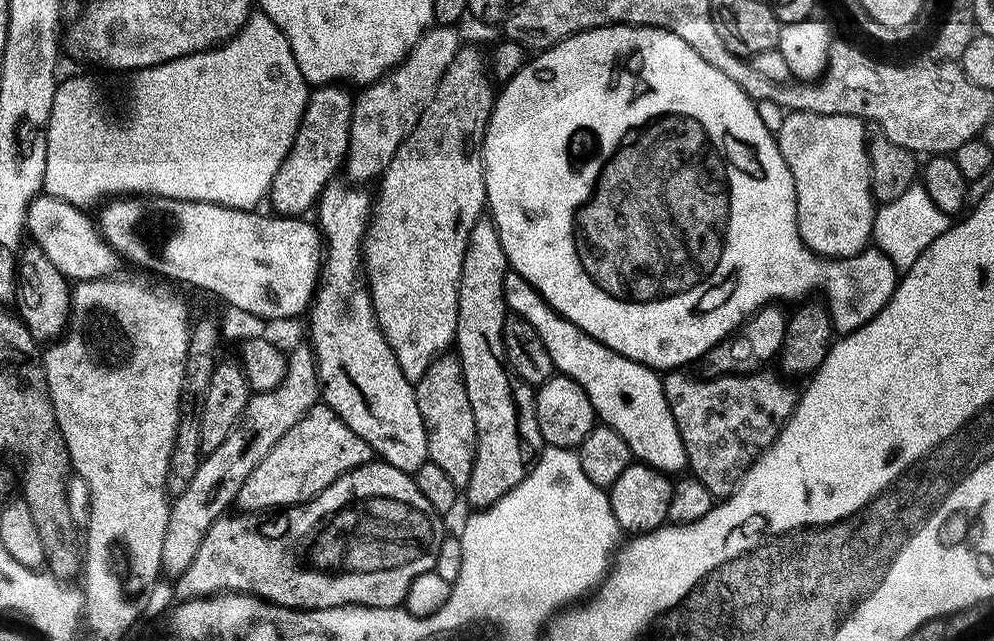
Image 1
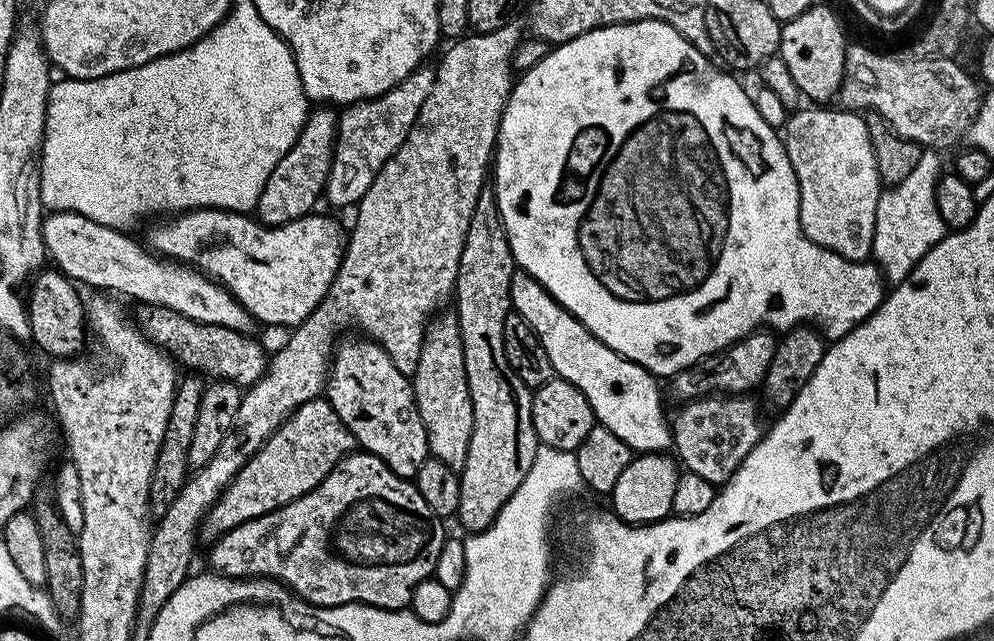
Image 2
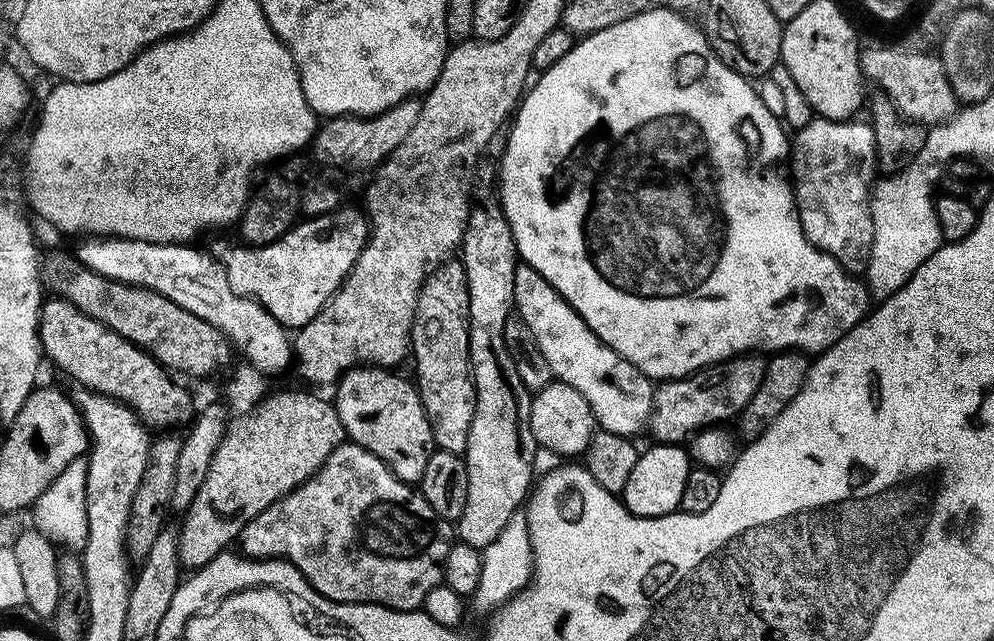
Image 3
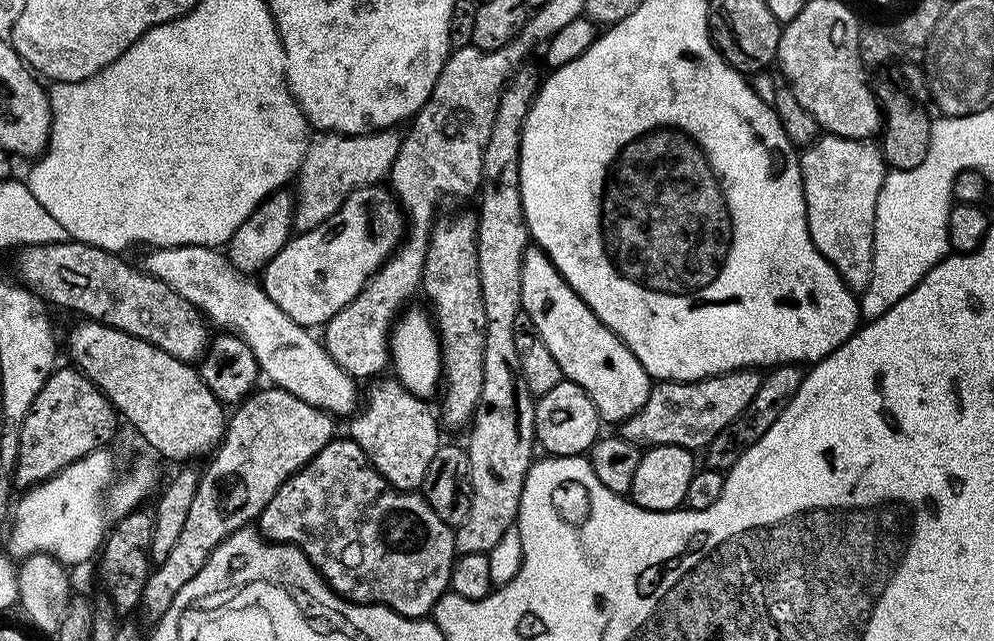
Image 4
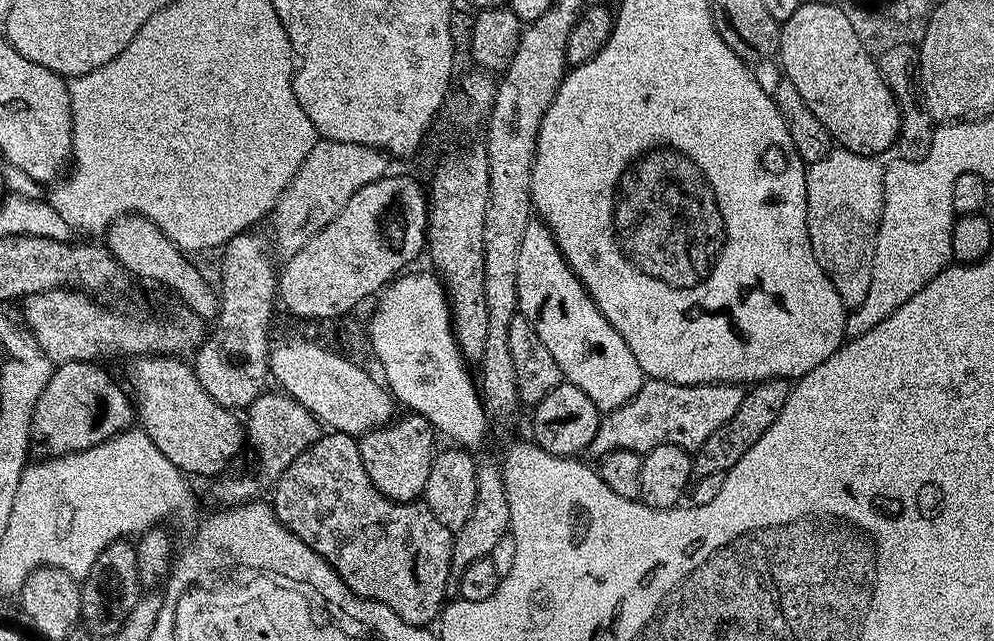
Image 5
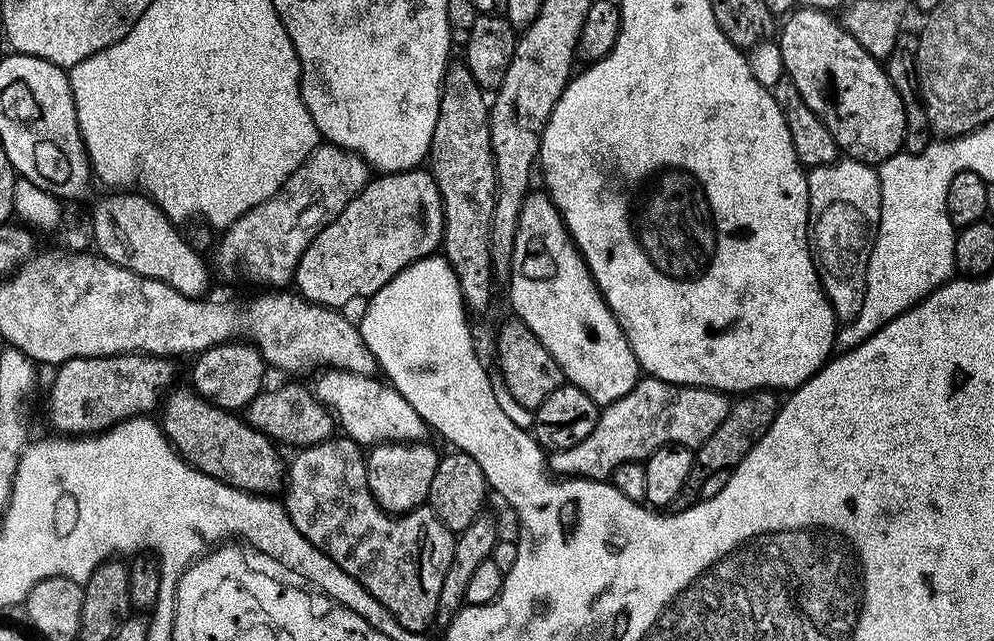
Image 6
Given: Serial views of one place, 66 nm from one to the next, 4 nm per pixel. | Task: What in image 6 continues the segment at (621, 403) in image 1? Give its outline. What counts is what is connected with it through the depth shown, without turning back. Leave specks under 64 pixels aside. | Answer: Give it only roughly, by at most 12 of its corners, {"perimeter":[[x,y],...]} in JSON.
{"perimeter":[[543,191],[524,199],[508,296],[594,403],[642,369]]}

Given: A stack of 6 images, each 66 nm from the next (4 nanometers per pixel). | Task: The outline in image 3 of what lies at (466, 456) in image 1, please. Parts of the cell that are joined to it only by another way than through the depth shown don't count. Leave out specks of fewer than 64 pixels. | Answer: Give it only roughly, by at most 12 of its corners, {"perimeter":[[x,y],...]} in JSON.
{"perimeter":[[431,269],[412,323],[432,443],[464,453],[476,409],[470,290]]}

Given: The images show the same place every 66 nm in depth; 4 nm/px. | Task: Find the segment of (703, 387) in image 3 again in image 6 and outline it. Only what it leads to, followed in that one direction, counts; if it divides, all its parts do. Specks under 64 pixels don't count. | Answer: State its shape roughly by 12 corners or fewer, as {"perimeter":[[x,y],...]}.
{"perimeter":[[637,380],[603,405],[578,446],[551,453],[560,478],[607,481],[667,444],[699,448],[729,397]]}

